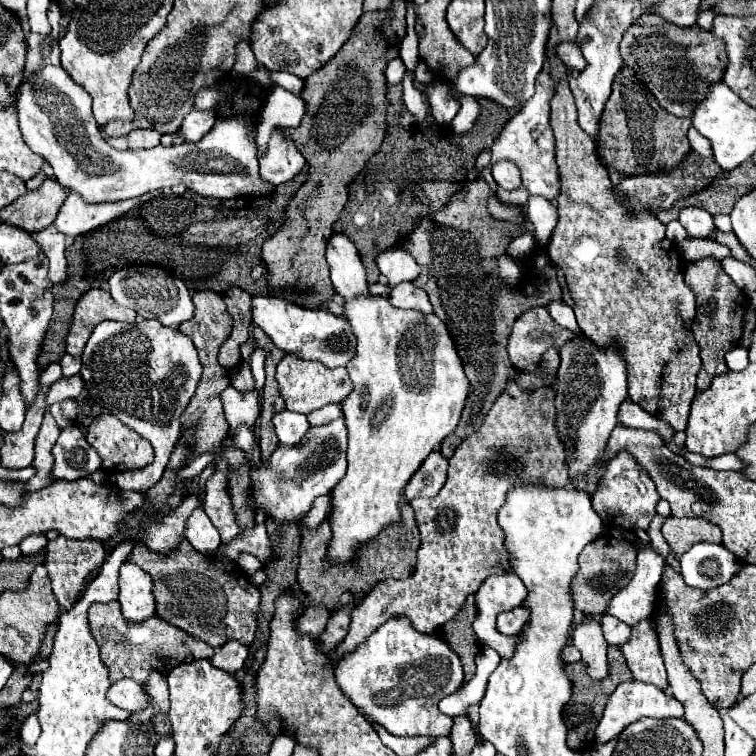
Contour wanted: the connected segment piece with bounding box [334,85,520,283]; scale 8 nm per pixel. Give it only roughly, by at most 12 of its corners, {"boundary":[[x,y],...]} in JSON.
{"boundary":[[388,87],[388,135],[350,183],[334,231],[376,255],[464,187],[466,171],[520,109],[480,99],[464,135],[402,129]]}

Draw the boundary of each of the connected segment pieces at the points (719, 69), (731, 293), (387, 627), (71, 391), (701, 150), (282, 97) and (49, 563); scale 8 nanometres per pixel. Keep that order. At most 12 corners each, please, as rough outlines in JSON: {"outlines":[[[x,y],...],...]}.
{"outlines":[[[644,13],[626,67],[676,117],[724,75],[724,43]],[[712,257],[688,263],[692,333],[704,365],[696,391],[728,371],[748,297]],[[406,615],[334,667],[394,735],[450,735],[438,701],[464,683],[442,635]],[[82,375],[62,377],[48,391],[46,403],[80,395]],[[694,129],[688,131],[690,147],[700,157],[712,157],[712,143]],[[282,87],[268,89],[258,117],[258,147],[272,127],[298,127],[306,101]],[[96,539],[48,541],[44,565],[68,609],[106,551]]]}

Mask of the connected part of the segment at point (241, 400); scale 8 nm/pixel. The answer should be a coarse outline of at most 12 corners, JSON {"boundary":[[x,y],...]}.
{"boundary":[[228,387],[222,405],[230,429],[252,429],[260,417],[256,389]]}

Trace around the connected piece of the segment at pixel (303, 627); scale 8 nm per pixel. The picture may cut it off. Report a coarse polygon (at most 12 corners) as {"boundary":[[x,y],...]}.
{"boundary":[[310,605],[298,619],[300,633],[320,635],[332,611]]}

